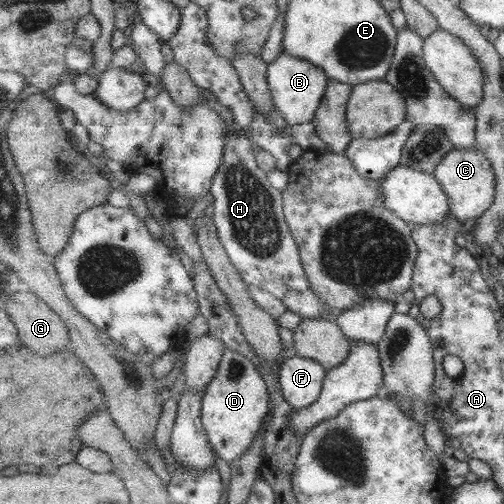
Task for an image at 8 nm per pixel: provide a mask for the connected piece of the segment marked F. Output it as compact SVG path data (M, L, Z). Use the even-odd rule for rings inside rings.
M298 354L286 359L279 372L285 400L296 410L311 406L320 397L328 371L316 359Z

